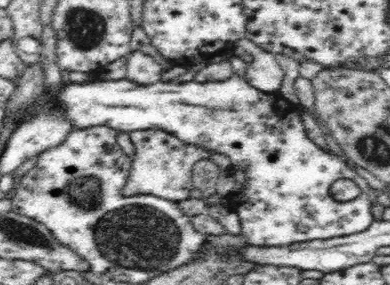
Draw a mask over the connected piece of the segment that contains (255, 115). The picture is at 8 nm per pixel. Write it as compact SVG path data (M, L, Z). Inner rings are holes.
M234 75L229 77L229 79L217 83L215 83L215 81L209 81L209 83L195 83L195 81L189 81L189 83L161 81L152 83L149 85L149 87L143 87L143 85L136 84L127 78L118 79L115 81L100 80L83 83L75 83L67 80L64 85L59 87L59 89L43 91L43 93L39 95L39 99L37 99L37 101L35 101L35 103L33 103L33 105L31 105L31 107L29 107L29 109L27 109L27 111L21 115L19 123L28 121L28 119L32 118L39 110L47 109L59 110L59 112L61 112L61 116L65 118L65 121L69 122L69 124L73 124L74 128L85 129L88 127L107 125L115 130L119 130L120 132L125 132L126 134L130 131L157 129L174 135L177 139L183 141L183 143L198 145L203 149L212 151L212 153L223 153L223 155L227 155L231 161L229 170L232 174L232 177L235 178L235 185L233 191L226 195L226 205L230 206L231 209L237 212L237 215L240 219L242 234L247 238L247 241L251 246L285 246L292 243L343 237L346 235L353 235L354 233L361 233L374 222L372 211L373 203L369 201L369 192L371 191L369 184L367 184L367 181L363 177L359 176L359 174L357 174L353 168L350 168L347 163L343 162L337 154L327 151L327 147L325 146L319 146L315 144L315 141L311 140L307 136L307 131L305 130L303 121L301 120L301 107L283 98L279 91L263 92L255 89L255 87L251 86L251 84L243 76ZM341 178L350 179L360 187L359 197L353 199L352 201L343 203L333 199L333 196L331 196L330 192L331 185Z

